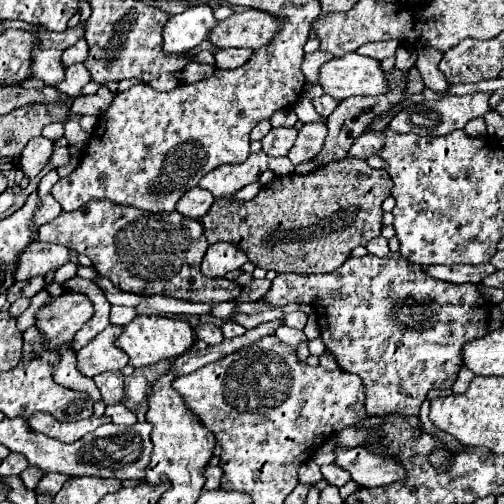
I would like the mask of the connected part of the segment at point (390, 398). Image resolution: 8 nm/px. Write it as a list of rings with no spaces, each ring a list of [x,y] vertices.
[[[390,252],[384,258],[372,254],[364,258],[352,256],[332,274],[278,274],[272,280],[266,300],[272,306],[296,300],[314,308],[326,350],[334,354],[342,370],[362,378],[366,386],[366,412],[370,416],[418,416],[430,390],[448,390],[456,382],[458,370],[462,368],[462,344],[484,336],[490,324],[488,302],[476,286],[428,278],[420,266],[408,264],[400,252]]]

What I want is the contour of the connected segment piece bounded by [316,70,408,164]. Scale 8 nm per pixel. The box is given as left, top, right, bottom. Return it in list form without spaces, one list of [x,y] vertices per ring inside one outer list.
[[[394,70],[392,74],[388,74],[388,80],[392,80],[392,92],[384,94],[384,96],[354,96],[348,100],[342,100],[336,110],[328,116],[328,136],[326,136],[326,144],[320,152],[320,156],[316,156],[316,160],[320,162],[332,162],[332,160],[342,160],[348,152],[348,146],[364,132],[364,128],[370,124],[370,120],[382,112],[386,112],[388,108],[392,108],[396,102],[400,102],[402,98],[402,90],[406,88],[406,80],[408,80],[408,72],[402,70]]]

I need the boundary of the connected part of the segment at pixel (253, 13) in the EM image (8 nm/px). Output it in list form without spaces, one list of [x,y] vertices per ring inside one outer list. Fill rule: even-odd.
[[[244,10],[236,12],[234,16],[218,22],[208,36],[218,48],[262,48],[280,32],[282,18],[260,12],[260,10]]]

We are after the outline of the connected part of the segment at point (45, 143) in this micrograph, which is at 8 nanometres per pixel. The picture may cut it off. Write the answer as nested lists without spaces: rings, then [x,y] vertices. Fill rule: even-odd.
[[[38,136],[36,140],[28,142],[20,160],[20,168],[28,178],[34,178],[48,164],[52,156],[52,148],[54,148],[54,142],[44,136]]]

